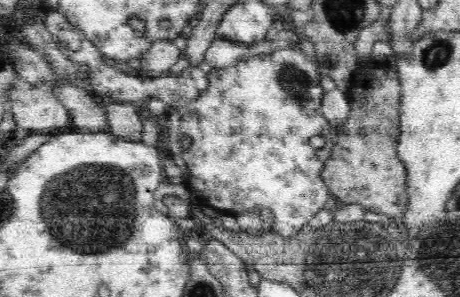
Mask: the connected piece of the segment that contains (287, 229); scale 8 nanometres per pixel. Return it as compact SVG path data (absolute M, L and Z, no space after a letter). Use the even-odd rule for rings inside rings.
M295 48L251 56L229 67L212 69L207 73L209 85L191 103L176 107L165 118L169 151L185 161L190 176L184 184L201 201L201 205L235 216L261 213L261 207L269 209L273 213L270 229L281 237L295 237L301 227L327 205L330 191L321 175L338 131L330 126L320 111L324 93L320 76L318 64ZM313 135L324 137L326 144L314 149L309 144ZM181 137L192 139L192 146L187 150L181 147Z

